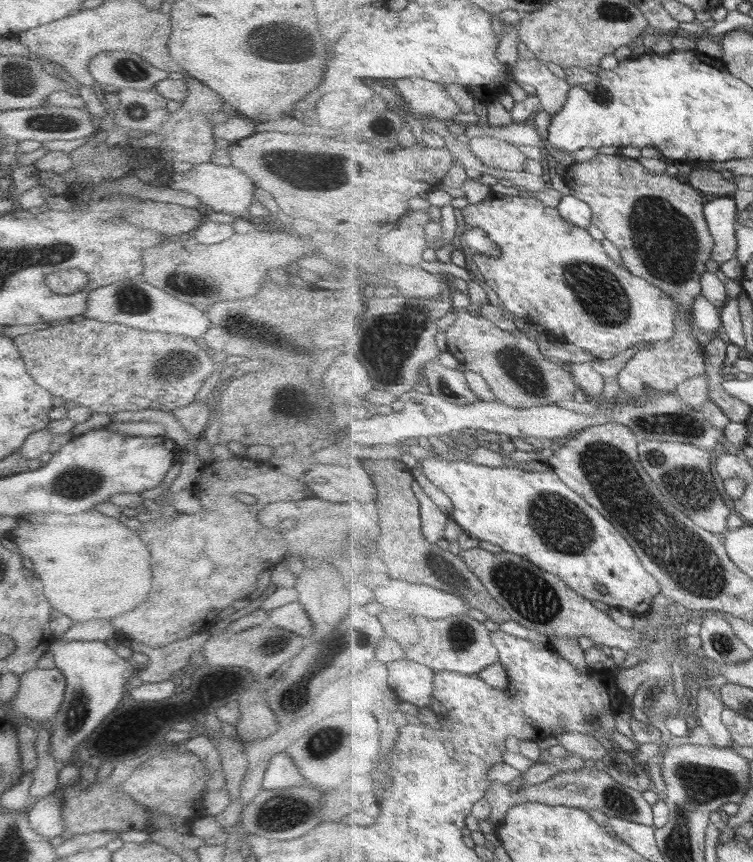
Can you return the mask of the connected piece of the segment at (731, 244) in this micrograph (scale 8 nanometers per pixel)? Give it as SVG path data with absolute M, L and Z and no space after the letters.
M732 196L719 197L705 204L704 212L715 240L714 261L723 264L736 258L737 239L737 204Z

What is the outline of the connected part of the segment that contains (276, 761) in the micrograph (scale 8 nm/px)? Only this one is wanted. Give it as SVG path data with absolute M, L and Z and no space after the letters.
M277 752L267 762L265 774L262 776L261 788L295 788L309 786L311 781L305 779L292 758L287 753Z

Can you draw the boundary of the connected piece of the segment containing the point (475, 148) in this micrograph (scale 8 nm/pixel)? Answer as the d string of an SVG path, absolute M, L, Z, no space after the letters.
M481 134L468 140L469 147L483 162L491 162L495 168L525 170L527 155L517 145Z

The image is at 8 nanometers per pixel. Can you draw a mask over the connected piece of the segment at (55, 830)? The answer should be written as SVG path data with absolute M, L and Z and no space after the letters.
M56 788L46 796L32 801L33 806L27 810L27 820L31 829L49 841L63 836L65 824L59 812L63 802L61 790Z

